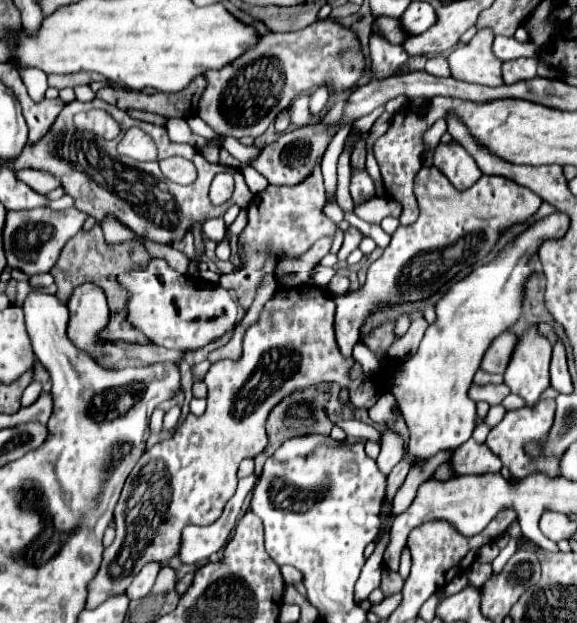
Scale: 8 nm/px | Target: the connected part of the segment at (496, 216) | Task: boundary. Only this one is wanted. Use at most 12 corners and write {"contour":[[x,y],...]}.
{"contour":[[504,176],[414,180],[360,290],[334,298],[346,358],[374,306],[430,298],[542,204]]}

